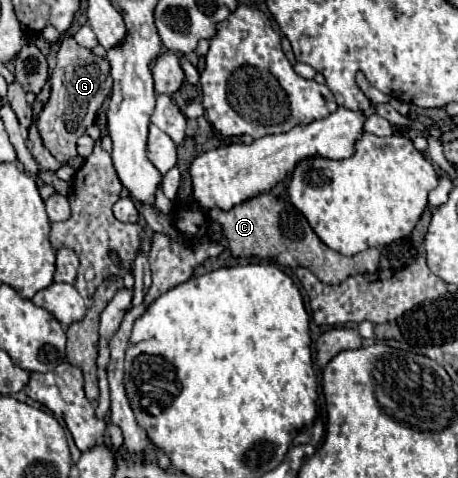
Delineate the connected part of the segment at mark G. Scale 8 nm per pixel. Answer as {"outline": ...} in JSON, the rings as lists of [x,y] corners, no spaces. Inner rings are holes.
{"outline":[[[66,37],[58,49],[58,61],[52,71],[52,93],[50,101],[44,105],[42,113],[36,119],[40,137],[48,151],[58,161],[68,161],[76,157],[76,139],[94,123],[96,111],[112,91],[110,65],[106,59],[96,57],[90,49],[78,45],[74,37]],[[72,119],[72,123],[70,123]]]}

